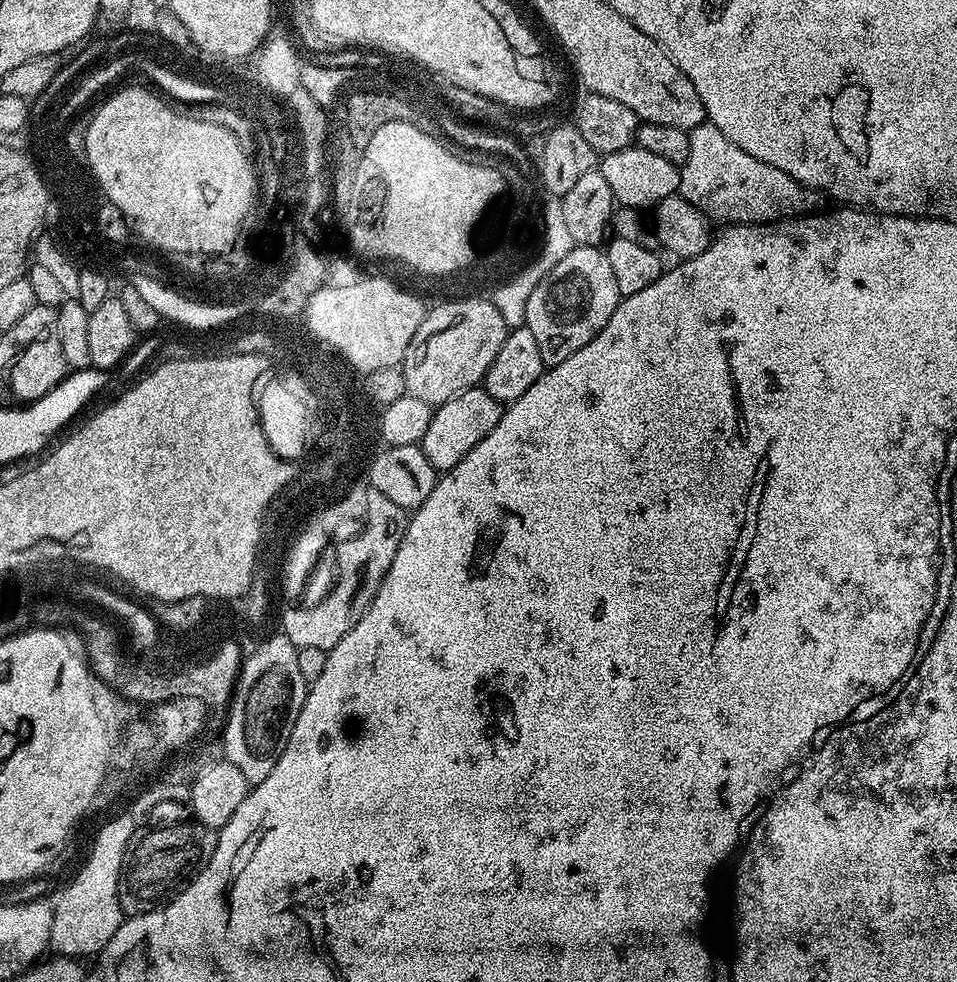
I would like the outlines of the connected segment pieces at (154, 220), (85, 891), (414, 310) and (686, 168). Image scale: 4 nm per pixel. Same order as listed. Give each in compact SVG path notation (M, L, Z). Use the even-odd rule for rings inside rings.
M124 88L93 114L92 121L87 121L84 146L89 170L106 198L120 204L122 211L137 219L157 244L183 246L193 254L201 252L204 258L211 257L215 248L233 245L232 228L238 226L240 212L248 209L248 188L252 188L254 174L252 164L230 130L174 114L171 103L163 104L161 97L152 92Z
M113 822L96 840L94 853L90 854L88 867L80 871L80 877L74 878L72 888L67 888L63 900L58 902L56 918L50 926L50 945L59 955L73 958L95 958L107 946L110 938L122 923L120 905L114 899L116 885L116 867L122 845L126 843L124 825Z
M388 282L387 284L356 284L356 288L344 288L344 292L320 292L320 296L316 296L316 300L312 300L312 308L308 308L308 317L311 321L312 328L316 329L316 332L319 332L320 336L324 336L329 349L340 352L341 358L344 359L350 367L357 368L360 374L367 374L374 370L382 370L383 368L395 368L404 361L406 346L410 346L410 338L414 338L418 326L424 320L426 311L426 304L423 304L418 296L415 291L404 289L398 292L397 288L388 288Z
M707 122L688 133L690 152L686 162L679 165L679 195L713 221L725 220L725 225L770 224L798 216L811 216L821 207L821 193L815 188L790 178L778 166L766 166L758 158L734 146L718 126Z

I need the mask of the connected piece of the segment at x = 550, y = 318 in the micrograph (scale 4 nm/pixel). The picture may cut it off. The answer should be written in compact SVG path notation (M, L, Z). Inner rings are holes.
M574 246L562 262L558 262L534 286L526 301L524 327L534 334L542 362L546 366L566 362L574 350L582 350L590 338L594 338L610 322L610 314L620 305L618 281L610 270L607 251L599 247Z

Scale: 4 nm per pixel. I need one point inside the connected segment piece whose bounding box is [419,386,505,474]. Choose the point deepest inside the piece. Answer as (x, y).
(456, 426)

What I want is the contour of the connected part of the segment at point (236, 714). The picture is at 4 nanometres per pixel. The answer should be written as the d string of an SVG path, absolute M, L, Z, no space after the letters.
M276 634L264 640L252 653L243 657L239 675L232 690L230 703L227 705L228 721L224 724L224 756L229 765L242 770L246 774L249 785L262 782L270 770L274 770L274 762L282 754L286 742L290 738L290 730L298 718L308 693L308 684L298 670L298 654L296 647L282 634Z

